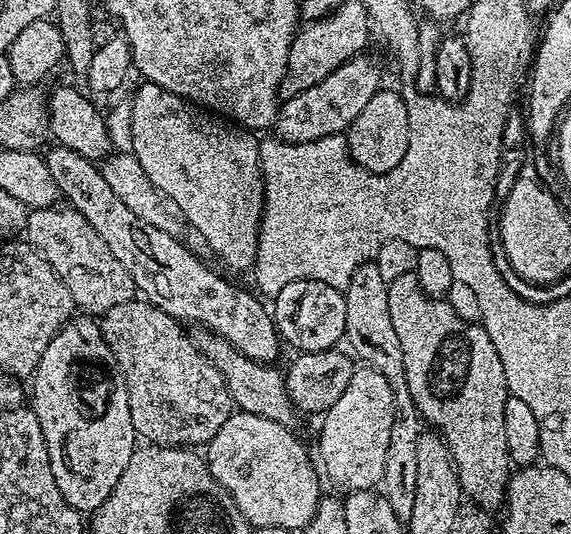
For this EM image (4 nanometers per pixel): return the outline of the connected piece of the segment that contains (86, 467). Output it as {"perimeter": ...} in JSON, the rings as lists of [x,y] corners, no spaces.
{"perimeter":[[[78,315],[67,321],[65,328],[54,336],[52,343],[48,343],[48,351],[44,351],[32,378],[32,411],[40,423],[44,443],[48,447],[48,463],[52,463],[56,487],[60,487],[60,495],[70,508],[82,515],[93,509],[101,510],[109,502],[111,493],[136,448],[126,381],[104,339],[101,324],[90,317],[93,316]]]}

